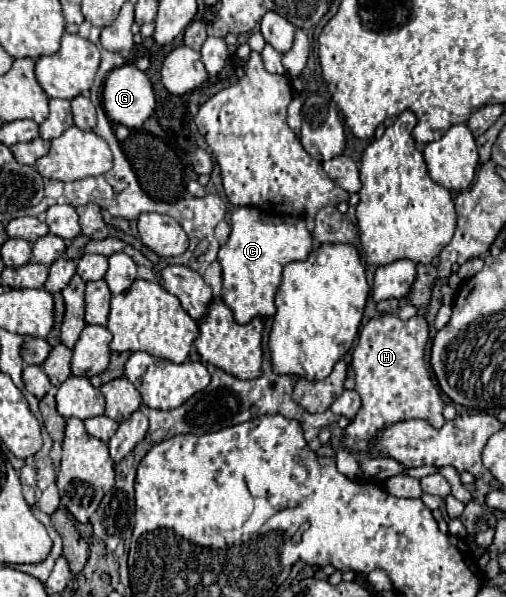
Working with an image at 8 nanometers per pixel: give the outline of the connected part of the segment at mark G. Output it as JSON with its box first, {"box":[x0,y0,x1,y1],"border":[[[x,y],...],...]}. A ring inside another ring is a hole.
{"box":[102,64,156,128],"border":[[[124,64],[108,74],[102,98],[106,114],[126,128],[142,128],[156,108],[150,80],[134,64]]]}

